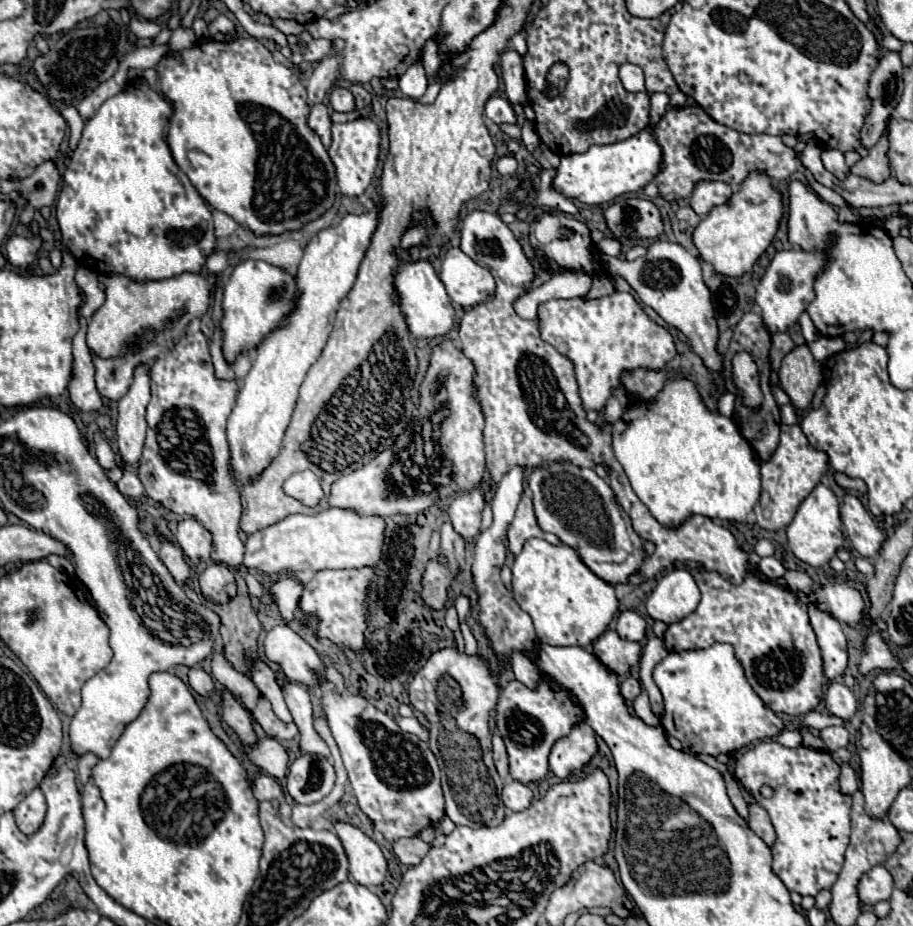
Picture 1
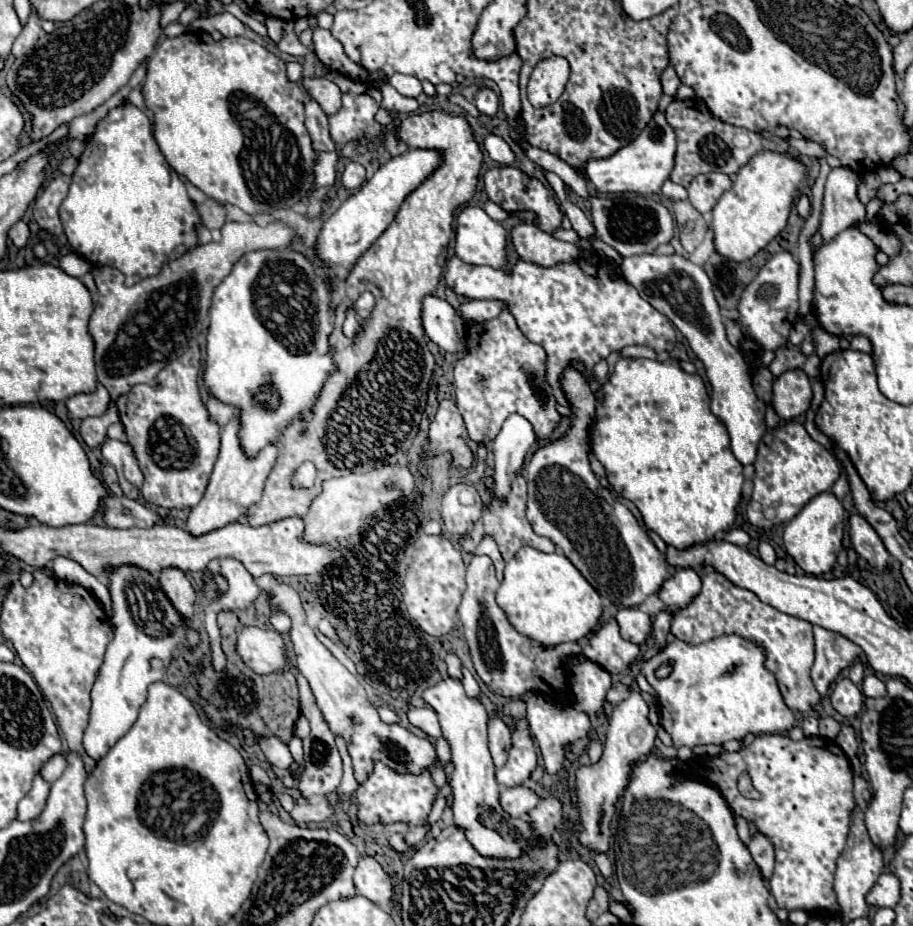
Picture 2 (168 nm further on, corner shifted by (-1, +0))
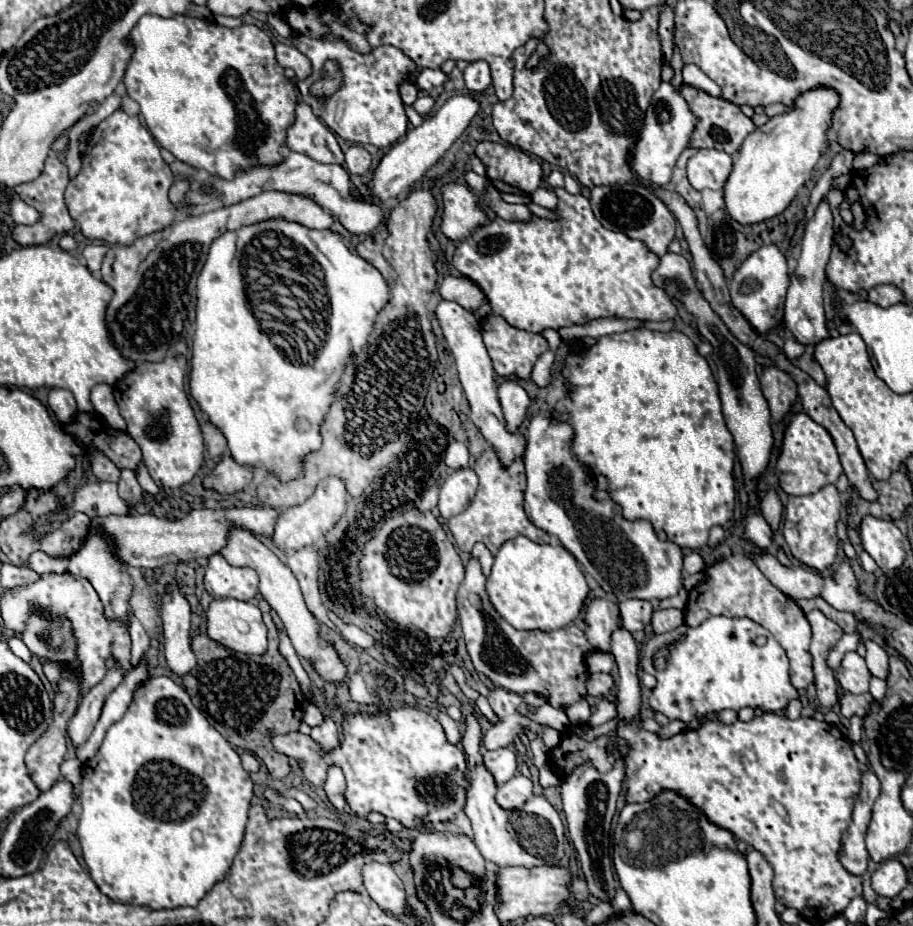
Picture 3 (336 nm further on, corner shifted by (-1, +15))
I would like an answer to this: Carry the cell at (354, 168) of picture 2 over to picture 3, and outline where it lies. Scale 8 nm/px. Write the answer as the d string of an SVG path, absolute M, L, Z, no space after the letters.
M351 146L345 152L345 164L351 174L367 174L371 168L371 154L363 146Z

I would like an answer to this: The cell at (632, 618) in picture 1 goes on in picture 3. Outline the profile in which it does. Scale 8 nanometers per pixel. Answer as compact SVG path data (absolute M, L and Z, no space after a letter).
M623 600L619 602L619 612L623 626L635 634L637 630L643 630L651 622L653 604L647 600Z

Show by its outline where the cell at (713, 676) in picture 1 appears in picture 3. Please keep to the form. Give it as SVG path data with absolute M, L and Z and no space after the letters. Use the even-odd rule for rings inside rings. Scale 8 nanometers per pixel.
M711 616L697 628L679 626L667 634L655 634L643 648L641 668L657 678L657 686L649 696L649 706L669 720L691 722L695 716L707 712L721 712L725 708L741 710L745 706L779 712L787 708L789 700L799 698L789 682L785 650L763 626L749 618ZM757 636L765 636L767 644L757 646ZM663 646L669 650L667 668L657 670L653 666L653 656Z

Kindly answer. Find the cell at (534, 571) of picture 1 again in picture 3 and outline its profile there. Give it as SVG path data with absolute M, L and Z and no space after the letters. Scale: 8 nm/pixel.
M525 536L507 540L495 554L485 590L499 616L517 630L565 628L579 616L589 594L587 580L577 566L577 560L563 546L541 546Z

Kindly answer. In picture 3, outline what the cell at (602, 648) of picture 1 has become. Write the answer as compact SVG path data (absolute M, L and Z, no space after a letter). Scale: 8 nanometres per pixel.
M595 598L585 610L585 638L595 650L609 652L611 632L615 630L615 624L621 624L619 608L611 600Z

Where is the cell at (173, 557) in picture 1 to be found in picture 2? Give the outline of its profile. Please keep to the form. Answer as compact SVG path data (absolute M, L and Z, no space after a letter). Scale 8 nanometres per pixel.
M167 567L159 571L159 581L171 603L175 603L175 609L185 615L187 619L193 617L193 603L195 603L195 591L191 587L191 581L187 575L177 567Z

